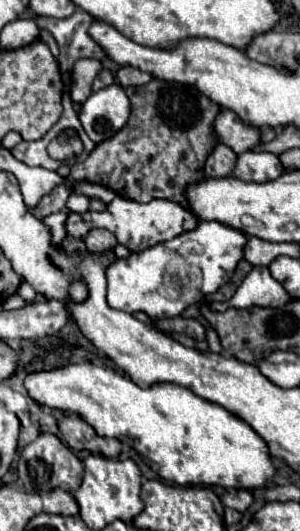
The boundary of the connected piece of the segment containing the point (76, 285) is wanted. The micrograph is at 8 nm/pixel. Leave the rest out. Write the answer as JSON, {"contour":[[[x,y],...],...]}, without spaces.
{"contour":[[[75,279],[75,281],[69,285],[69,301],[71,301],[71,303],[83,303],[87,297],[89,297],[87,285],[85,285],[81,279]]]}

